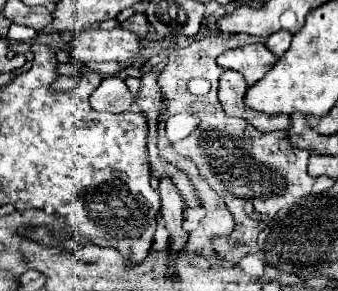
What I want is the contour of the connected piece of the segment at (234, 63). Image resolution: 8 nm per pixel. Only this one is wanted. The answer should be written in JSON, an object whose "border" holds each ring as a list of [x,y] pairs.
{"border":[[[249,44],[237,50],[229,50],[217,58],[217,64],[221,68],[241,72],[245,76],[247,86],[253,86],[257,80],[261,80],[273,68],[275,62],[275,54],[267,50],[265,44]]]}

